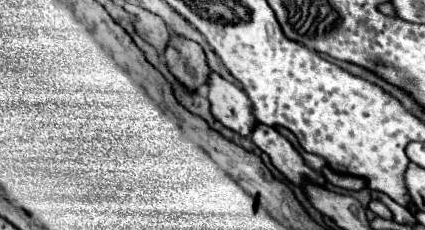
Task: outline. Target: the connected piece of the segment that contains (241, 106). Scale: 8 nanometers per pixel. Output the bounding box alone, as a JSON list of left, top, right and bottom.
[208,73,258,137]

